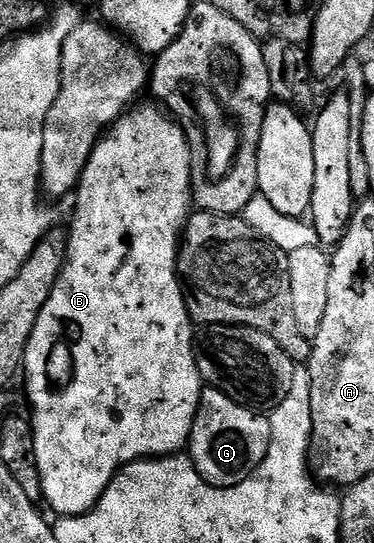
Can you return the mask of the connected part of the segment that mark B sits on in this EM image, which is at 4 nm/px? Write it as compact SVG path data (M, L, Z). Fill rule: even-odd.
M157 105L138 106L126 113L98 139L92 156L80 176L76 187L78 199L74 202L74 219L68 225L68 249L62 274L56 280L44 308L38 314L36 328L26 345L24 375L26 374L26 398L30 401L29 417L34 423L36 444L36 468L40 468L40 484L45 505L55 510L55 515L75 518L87 514L104 496L110 481L129 462L141 462L144 458L161 458L187 449L194 417L200 404L204 383L194 359L196 330L192 325L190 310L186 306L186 294L178 276L178 247L186 219L192 213L192 179L196 163L190 159L192 146L186 139L186 131Z

